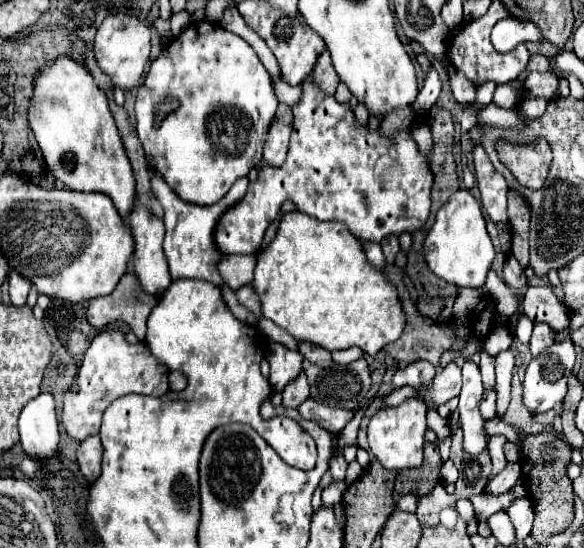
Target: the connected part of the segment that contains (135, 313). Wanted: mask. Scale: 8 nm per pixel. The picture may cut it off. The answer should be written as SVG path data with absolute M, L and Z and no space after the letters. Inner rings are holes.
M127 273L111 295L91 301L87 309L87 321L95 329L103 329L113 321L123 321L143 341L147 317L155 305L157 297L143 293L137 277L133 273Z

